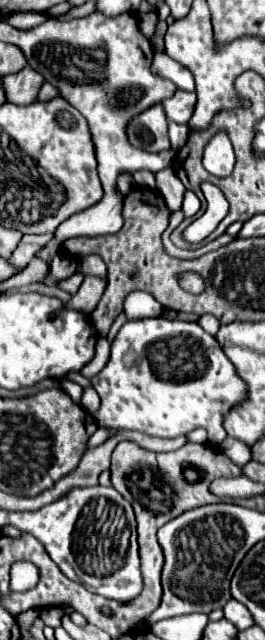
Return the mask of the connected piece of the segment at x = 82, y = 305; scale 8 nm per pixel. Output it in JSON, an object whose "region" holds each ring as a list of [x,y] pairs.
{"region":[[[84,277],[84,283],[80,285],[78,293],[72,295],[72,299],[66,303],[66,307],[72,307],[76,311],[90,315],[104,293],[104,285],[106,281],[102,281],[100,277]]]}

